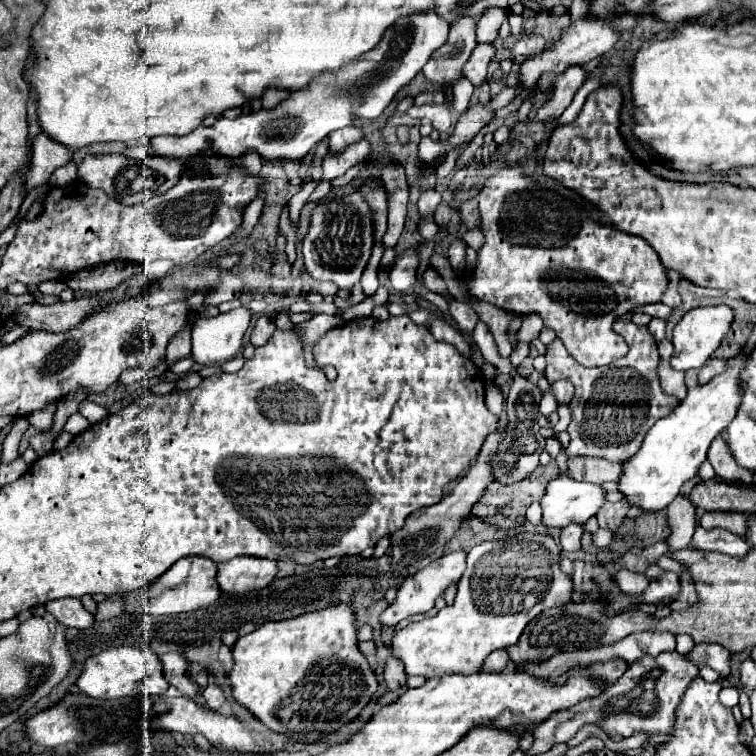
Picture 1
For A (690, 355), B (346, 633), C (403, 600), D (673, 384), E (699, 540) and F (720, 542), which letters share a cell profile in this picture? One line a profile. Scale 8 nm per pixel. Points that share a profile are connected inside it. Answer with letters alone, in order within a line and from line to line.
A
B
C
D
E F

